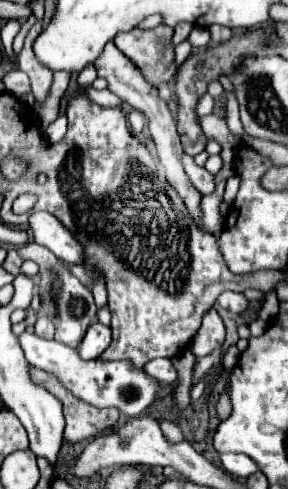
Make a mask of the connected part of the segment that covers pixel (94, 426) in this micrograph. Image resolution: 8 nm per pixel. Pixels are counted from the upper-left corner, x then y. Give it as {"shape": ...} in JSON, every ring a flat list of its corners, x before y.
{"shape":[[32,369,32,377,36,383,46,387,54,397,58,397,64,405,64,419,66,419,66,431,64,437,68,441,84,441,100,433,104,427,112,427,120,413,118,409,98,409,66,391,54,375,42,371,42,369]]}

